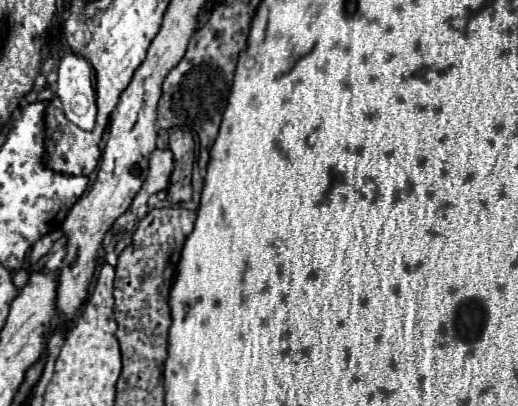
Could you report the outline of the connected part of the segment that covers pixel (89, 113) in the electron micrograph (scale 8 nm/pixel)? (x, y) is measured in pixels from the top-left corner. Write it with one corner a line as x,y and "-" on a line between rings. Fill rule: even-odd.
64,45
58,49
62,55
56,93
64,105
64,115
80,129
92,131
96,125
96,97
90,81
90,63

